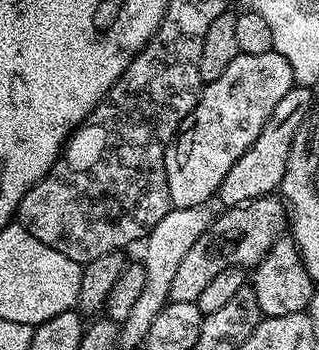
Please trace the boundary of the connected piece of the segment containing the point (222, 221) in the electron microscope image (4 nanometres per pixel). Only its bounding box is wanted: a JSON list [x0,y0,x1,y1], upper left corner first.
[169,194,289,303]

